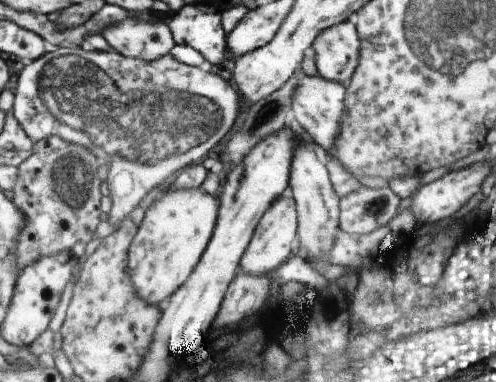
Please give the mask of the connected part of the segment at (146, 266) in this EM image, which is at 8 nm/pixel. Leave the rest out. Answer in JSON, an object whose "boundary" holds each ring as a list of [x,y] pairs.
{"boundary":[[[166,188],[163,196],[145,211],[135,236],[128,246],[127,272],[136,295],[147,304],[162,306],[162,300],[171,296],[187,280],[209,242],[218,209],[218,199],[202,189]]]}

